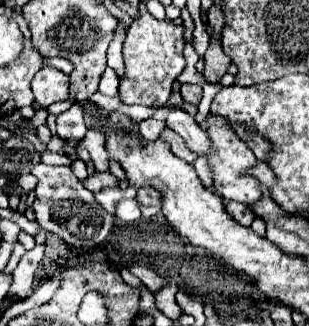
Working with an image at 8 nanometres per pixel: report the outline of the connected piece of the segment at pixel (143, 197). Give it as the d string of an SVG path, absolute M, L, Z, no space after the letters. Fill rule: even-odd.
M137 189L137 195L135 195L135 201L139 205L155 205L159 207L159 195L155 195L155 191L143 191L143 189Z

